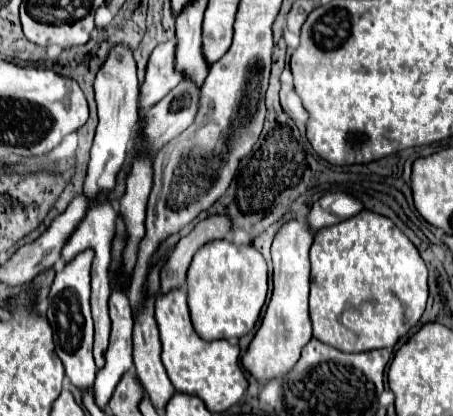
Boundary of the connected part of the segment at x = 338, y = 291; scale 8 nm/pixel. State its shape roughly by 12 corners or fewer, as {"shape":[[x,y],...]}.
{"shape":[[385,215],[311,247],[313,337],[395,343],[427,303],[427,267]]}

